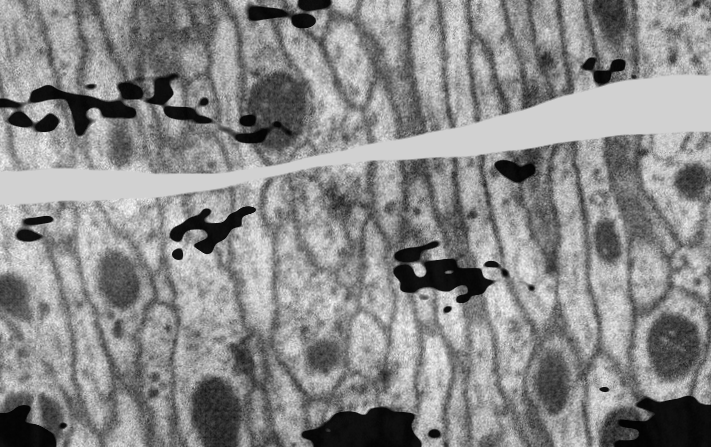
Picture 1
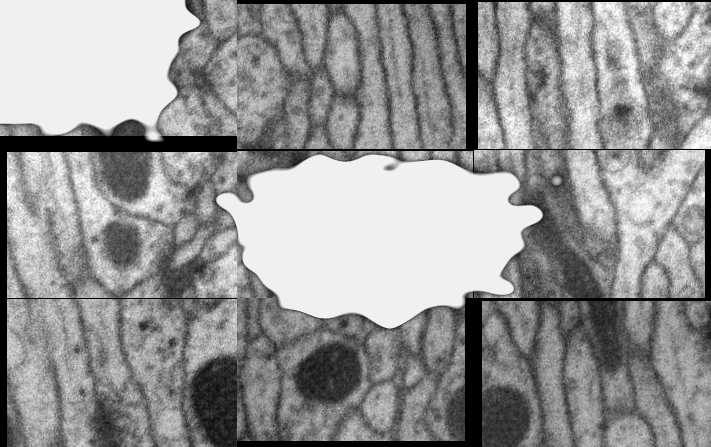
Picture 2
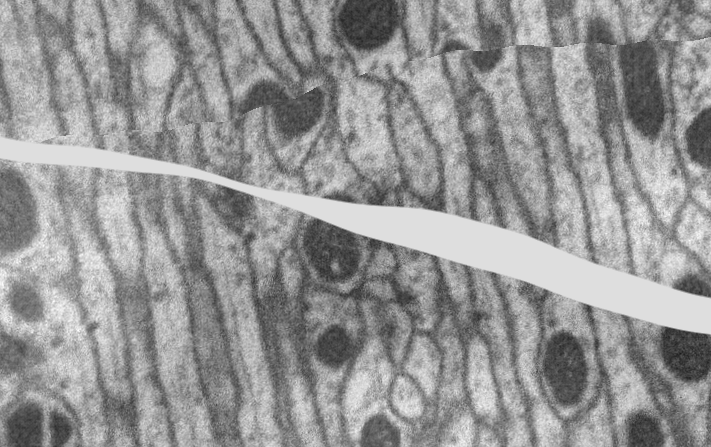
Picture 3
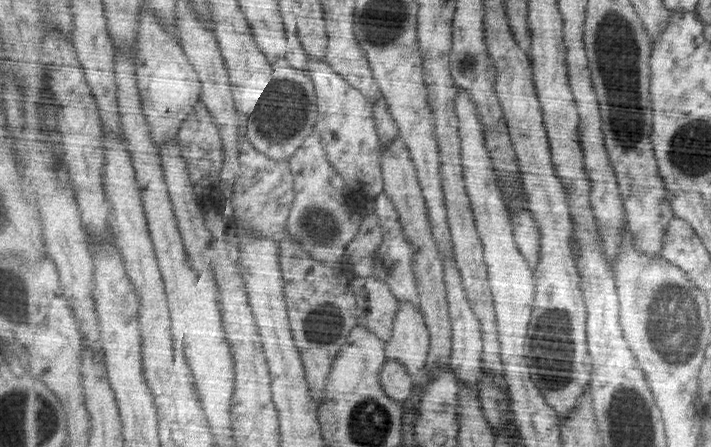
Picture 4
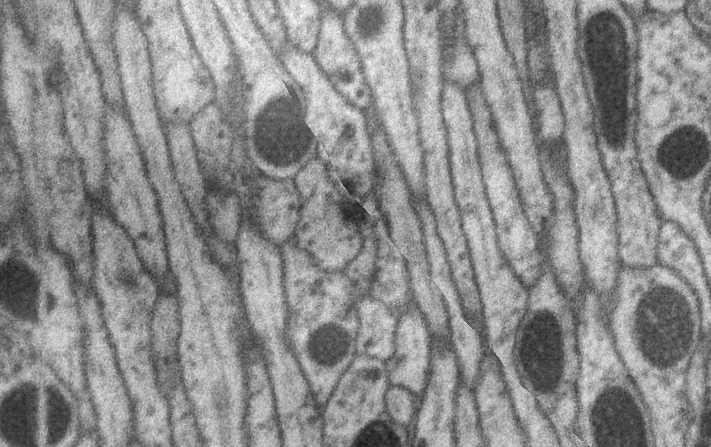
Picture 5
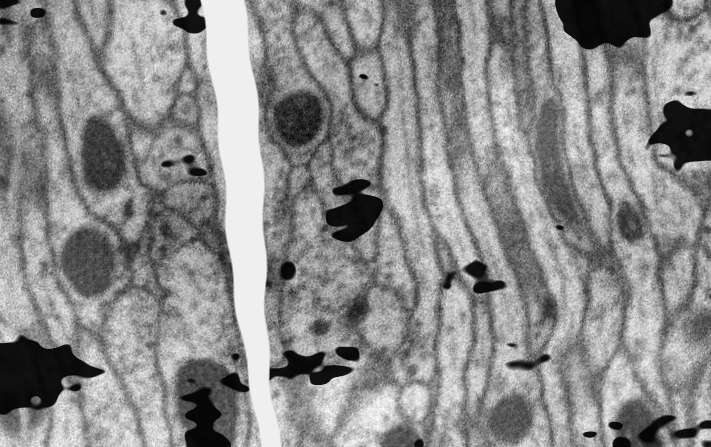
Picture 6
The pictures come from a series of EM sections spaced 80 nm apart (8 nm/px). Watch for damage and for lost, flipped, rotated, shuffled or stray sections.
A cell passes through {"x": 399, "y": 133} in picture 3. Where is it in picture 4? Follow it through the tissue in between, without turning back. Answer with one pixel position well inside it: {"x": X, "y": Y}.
{"x": 401, "y": 174}

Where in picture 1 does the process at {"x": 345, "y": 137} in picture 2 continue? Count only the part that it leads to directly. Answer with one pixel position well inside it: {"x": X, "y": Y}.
{"x": 357, "y": 71}

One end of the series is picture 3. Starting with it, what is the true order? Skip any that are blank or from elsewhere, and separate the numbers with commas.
3, 4, 5, 1, 6, 2

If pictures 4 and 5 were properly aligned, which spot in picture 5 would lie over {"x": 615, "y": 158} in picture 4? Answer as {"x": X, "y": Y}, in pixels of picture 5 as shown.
{"x": 605, "y": 160}

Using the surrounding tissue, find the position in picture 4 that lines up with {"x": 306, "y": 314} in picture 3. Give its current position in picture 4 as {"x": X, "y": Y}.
{"x": 294, "y": 297}

